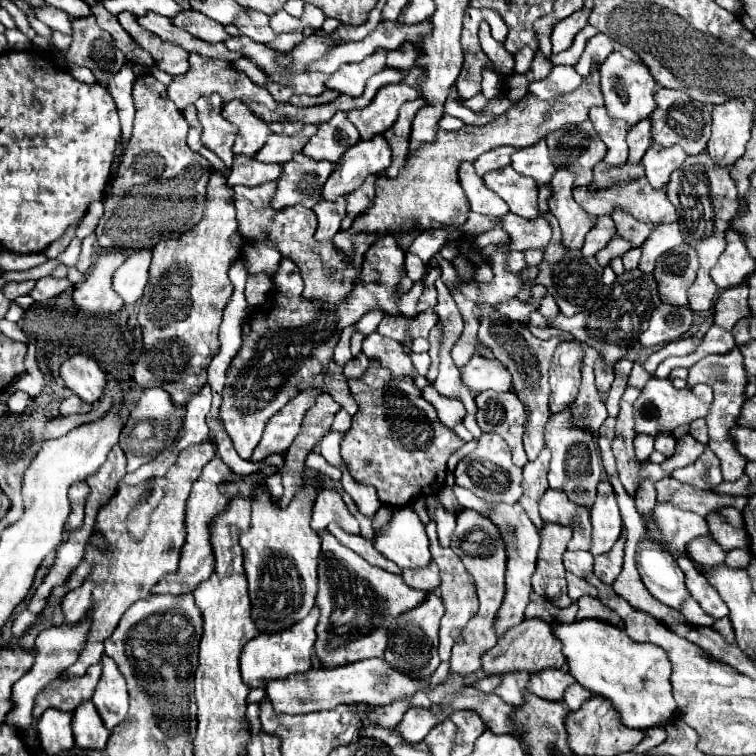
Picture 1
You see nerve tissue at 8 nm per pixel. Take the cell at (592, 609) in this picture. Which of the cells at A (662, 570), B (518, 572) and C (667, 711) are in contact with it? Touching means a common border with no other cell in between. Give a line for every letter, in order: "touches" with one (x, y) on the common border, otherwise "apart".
A: apart
B: apart
C: touches (601, 620)

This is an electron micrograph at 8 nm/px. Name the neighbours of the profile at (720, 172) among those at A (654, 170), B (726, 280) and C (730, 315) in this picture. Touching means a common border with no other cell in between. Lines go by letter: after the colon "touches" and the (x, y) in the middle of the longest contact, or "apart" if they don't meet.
A: touches (675, 169)
B: touches (717, 261)
C: touches (715, 301)

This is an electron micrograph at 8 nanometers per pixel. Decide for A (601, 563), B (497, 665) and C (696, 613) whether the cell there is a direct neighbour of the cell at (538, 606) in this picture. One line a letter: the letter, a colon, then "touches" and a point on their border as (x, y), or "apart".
A: apart
B: touches (539, 619)
C: apart

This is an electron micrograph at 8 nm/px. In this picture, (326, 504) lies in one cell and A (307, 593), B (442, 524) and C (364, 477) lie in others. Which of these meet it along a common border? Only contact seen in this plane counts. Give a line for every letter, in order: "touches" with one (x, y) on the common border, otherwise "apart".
A: touches (311, 510)
B: apart
C: apart

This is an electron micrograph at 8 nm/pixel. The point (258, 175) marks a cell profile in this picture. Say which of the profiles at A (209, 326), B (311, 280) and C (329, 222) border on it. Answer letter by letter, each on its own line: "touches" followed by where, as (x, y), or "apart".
A: touches (227, 183)
B: touches (255, 185)
C: apart

